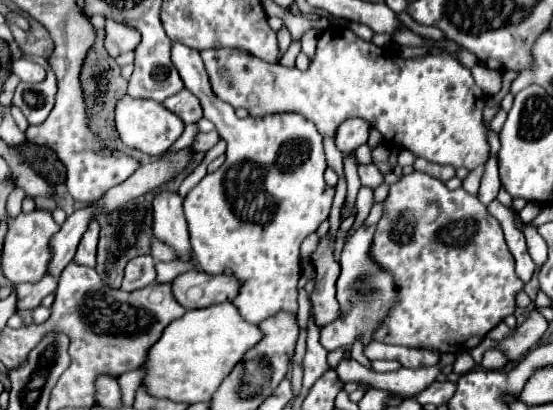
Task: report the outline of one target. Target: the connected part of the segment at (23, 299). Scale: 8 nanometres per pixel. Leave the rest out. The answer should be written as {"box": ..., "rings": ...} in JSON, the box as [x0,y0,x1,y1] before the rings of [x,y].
{"box":[16,273,58,309],"rings":[[[46,273],[38,283],[20,283],[16,287],[18,291],[18,309],[36,309],[40,301],[48,295],[54,293],[58,285],[58,279],[52,273]]]}

